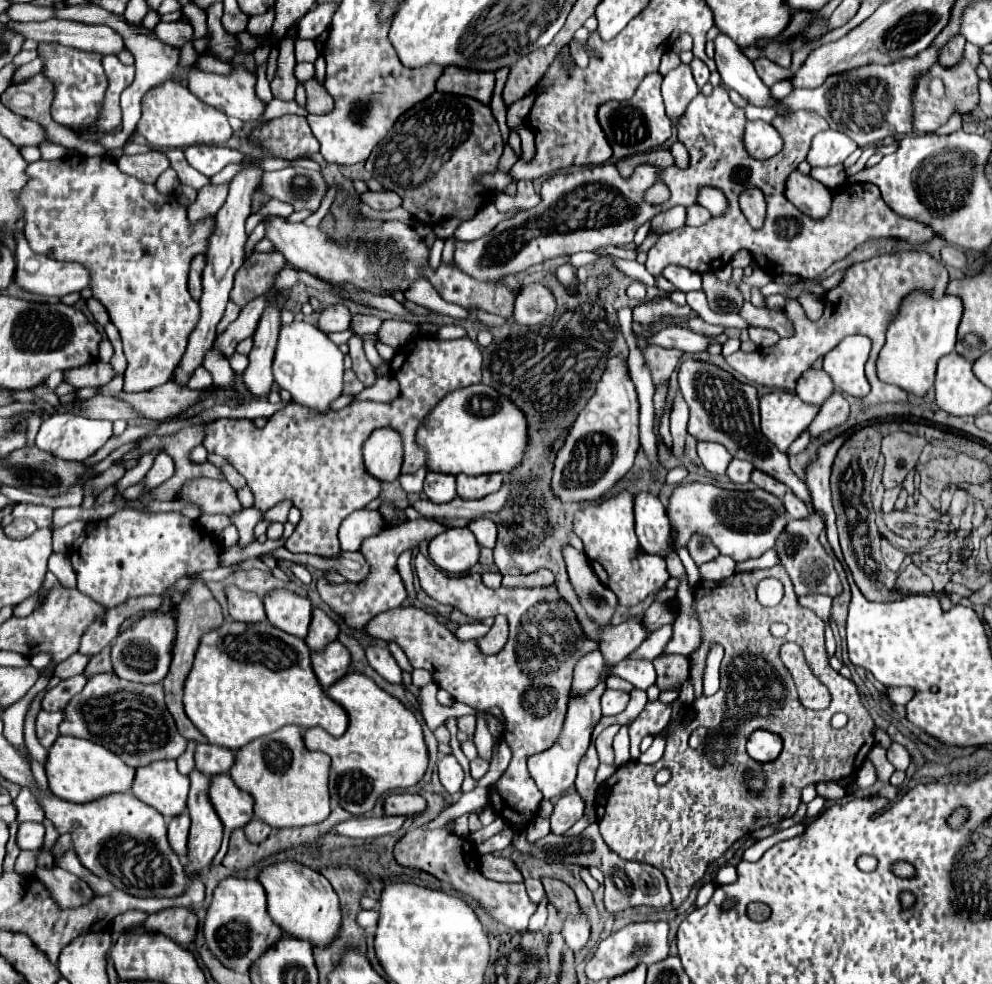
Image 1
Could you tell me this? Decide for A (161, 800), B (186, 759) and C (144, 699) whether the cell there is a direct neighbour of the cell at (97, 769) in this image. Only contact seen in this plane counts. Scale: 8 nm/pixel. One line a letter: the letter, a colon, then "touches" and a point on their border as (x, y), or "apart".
A: touches (134, 780)
B: apart
C: touches (102, 746)

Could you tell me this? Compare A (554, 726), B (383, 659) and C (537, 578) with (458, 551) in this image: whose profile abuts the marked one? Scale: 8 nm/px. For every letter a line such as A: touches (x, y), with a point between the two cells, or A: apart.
A: touches (436, 565)
B: apart
C: apart

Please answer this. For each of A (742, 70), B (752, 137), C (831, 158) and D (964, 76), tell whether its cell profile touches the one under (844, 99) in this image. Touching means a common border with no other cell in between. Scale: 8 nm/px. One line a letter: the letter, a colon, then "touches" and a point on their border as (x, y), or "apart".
A: touches (762, 106)
B: touches (760, 120)
C: touches (844, 134)
D: touches (910, 94)

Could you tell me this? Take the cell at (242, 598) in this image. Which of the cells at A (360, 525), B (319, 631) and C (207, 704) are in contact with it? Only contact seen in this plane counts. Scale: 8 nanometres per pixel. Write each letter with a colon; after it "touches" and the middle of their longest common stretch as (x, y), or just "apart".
A: apart
B: apart
C: touches (247, 622)

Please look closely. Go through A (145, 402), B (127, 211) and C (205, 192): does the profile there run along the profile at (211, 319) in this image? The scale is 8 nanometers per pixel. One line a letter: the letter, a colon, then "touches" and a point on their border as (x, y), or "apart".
A: touches (178, 384)
B: touches (188, 340)
C: touches (225, 200)

